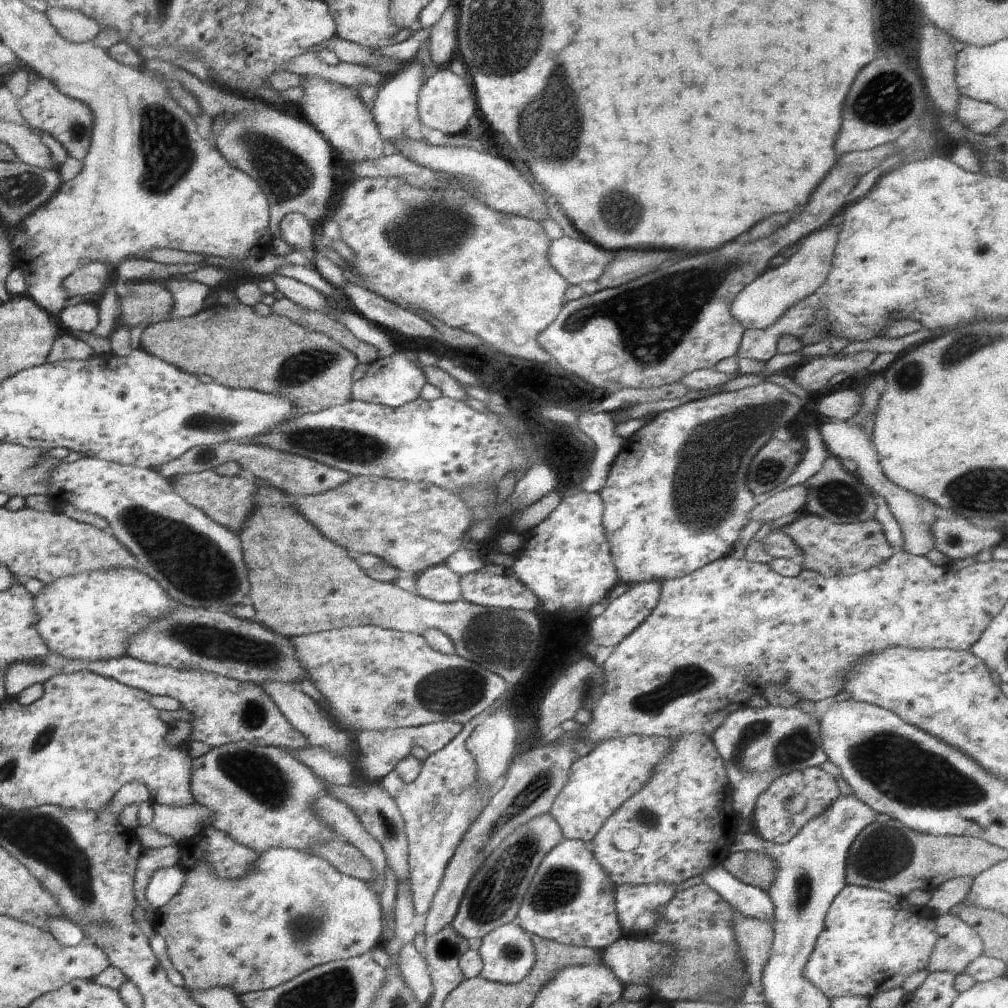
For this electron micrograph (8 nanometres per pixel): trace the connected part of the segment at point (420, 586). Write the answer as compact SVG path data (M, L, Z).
M445 564L434 565L416 576L417 594L422 598L453 603L462 600L461 578Z

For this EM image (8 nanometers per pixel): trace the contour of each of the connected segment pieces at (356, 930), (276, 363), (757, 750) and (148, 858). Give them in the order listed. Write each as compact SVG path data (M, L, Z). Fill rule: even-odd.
M275 848L264 851L255 862L253 869L239 879L221 879L214 875L207 865L197 865L185 872L180 890L166 903L154 912L153 930L166 941L168 954L174 968L184 977L184 988L192 993L201 993L216 987L232 989L238 996L254 991L267 991L288 982L316 965L328 964L330 961L344 960L356 957L364 952L370 952L381 944L383 926L381 925L382 910L380 895L371 886L359 878L345 875L328 864L323 858L309 851Z
M242 302L216 304L203 308L189 317L158 321L148 325L140 334L142 350L168 364L176 365L179 369L196 376L199 374L212 376L214 383L230 388L242 387L286 397L291 400L297 411L310 404L320 404L323 409L326 409L348 402L351 399L351 388L360 366L356 356L324 334L306 330L288 317L281 317L274 313L268 316L258 315L254 308Z
M767 705L757 709L740 709L725 720L711 739L726 766L731 809L738 820L748 820L755 810L757 798L772 780L790 771L819 767L827 760L821 747L818 715L805 714L797 706L783 708Z
M178 843L160 848L142 846L141 855L138 858L139 864L135 870L135 900L144 900L144 888L149 886L156 871L178 865L181 857L182 852Z

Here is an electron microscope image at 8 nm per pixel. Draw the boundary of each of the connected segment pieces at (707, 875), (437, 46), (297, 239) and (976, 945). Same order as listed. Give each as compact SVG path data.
M722 864L711 867L702 876L704 883L740 914L769 923L775 920L775 906L769 895L758 887L743 883L726 871Z
M449 6L438 22L432 26L432 32L427 43L432 62L438 67L444 67L458 54L457 46L457 18Z
M288 213L279 224L280 238L309 259L314 256L312 227L302 213Z
M950 912L937 916L937 941L929 958L927 970L961 973L983 954L980 935Z

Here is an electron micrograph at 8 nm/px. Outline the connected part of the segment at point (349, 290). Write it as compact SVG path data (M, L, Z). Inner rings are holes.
M353 283L342 289L358 313L382 329L400 332L408 338L432 338L437 332L430 322L368 289Z

